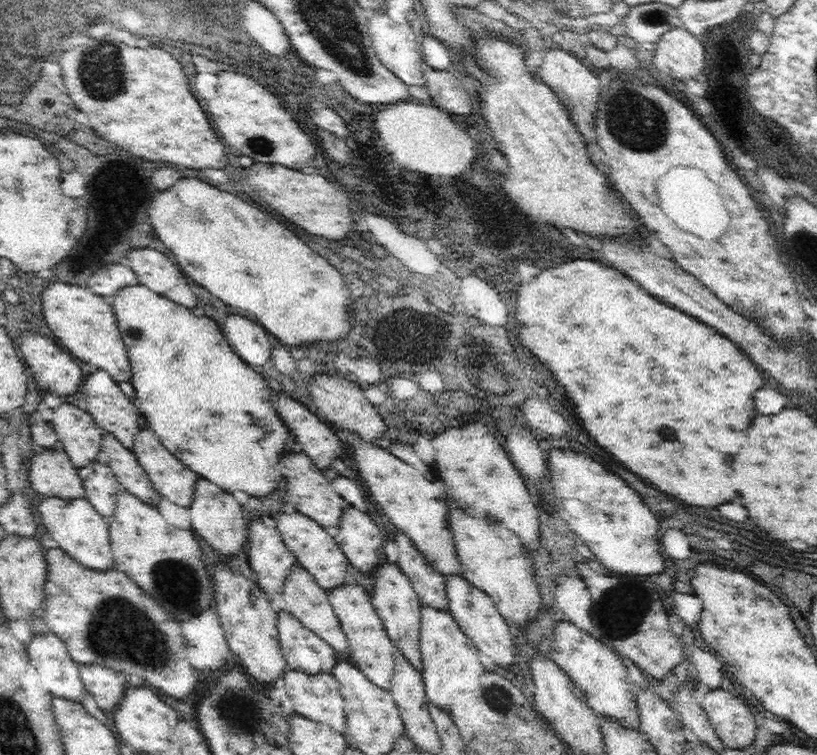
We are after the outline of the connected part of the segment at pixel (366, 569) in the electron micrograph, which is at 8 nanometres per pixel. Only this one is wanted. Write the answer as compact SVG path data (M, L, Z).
M347 505L338 534L334 540L349 560L349 564L362 574L370 574L380 564L378 550L385 544L378 525L370 512L360 512Z

